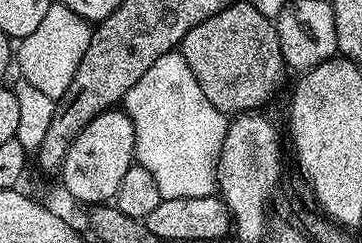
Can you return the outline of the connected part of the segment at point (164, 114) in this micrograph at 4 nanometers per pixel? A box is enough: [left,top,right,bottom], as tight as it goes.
[124,51,228,200]

